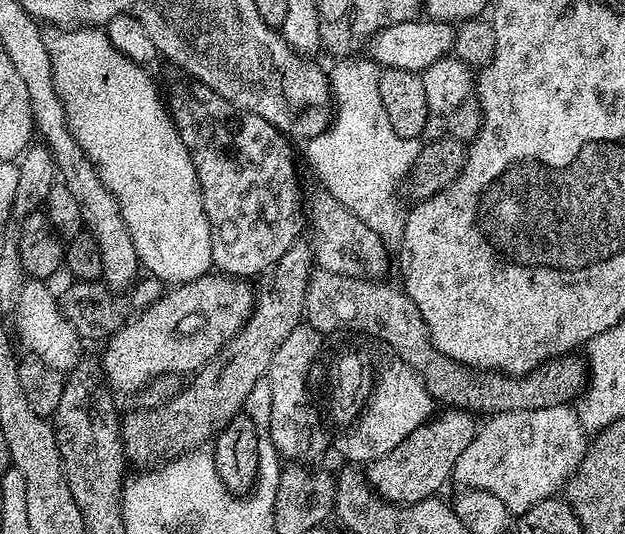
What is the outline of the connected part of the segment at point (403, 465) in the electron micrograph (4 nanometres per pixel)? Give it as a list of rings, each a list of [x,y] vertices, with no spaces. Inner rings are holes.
[[[450,407],[441,411],[429,423],[411,430],[411,434],[407,434],[407,438],[403,438],[395,450],[387,450],[387,454],[364,465],[365,477],[378,496],[392,504],[414,504],[436,497],[440,493],[437,491],[445,483],[450,483],[455,462],[459,462],[459,454],[471,446],[479,424],[473,421],[476,420],[474,413],[466,412],[464,408]]]

